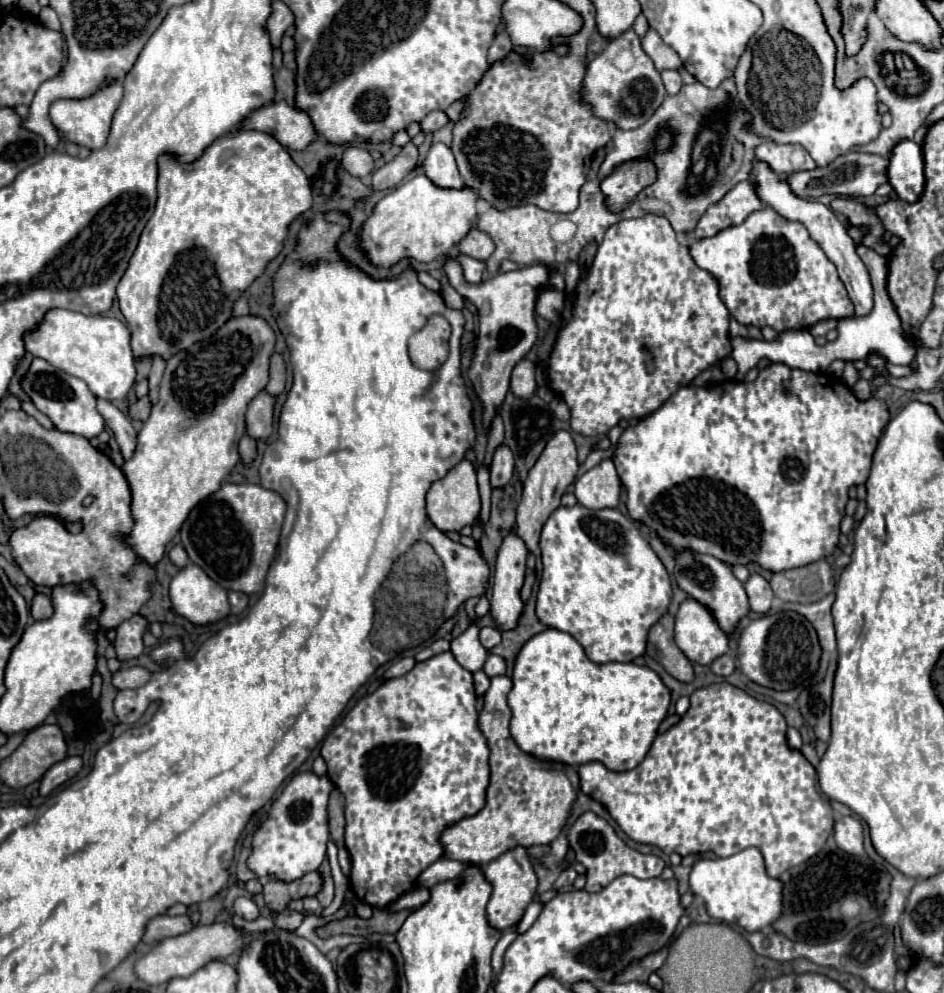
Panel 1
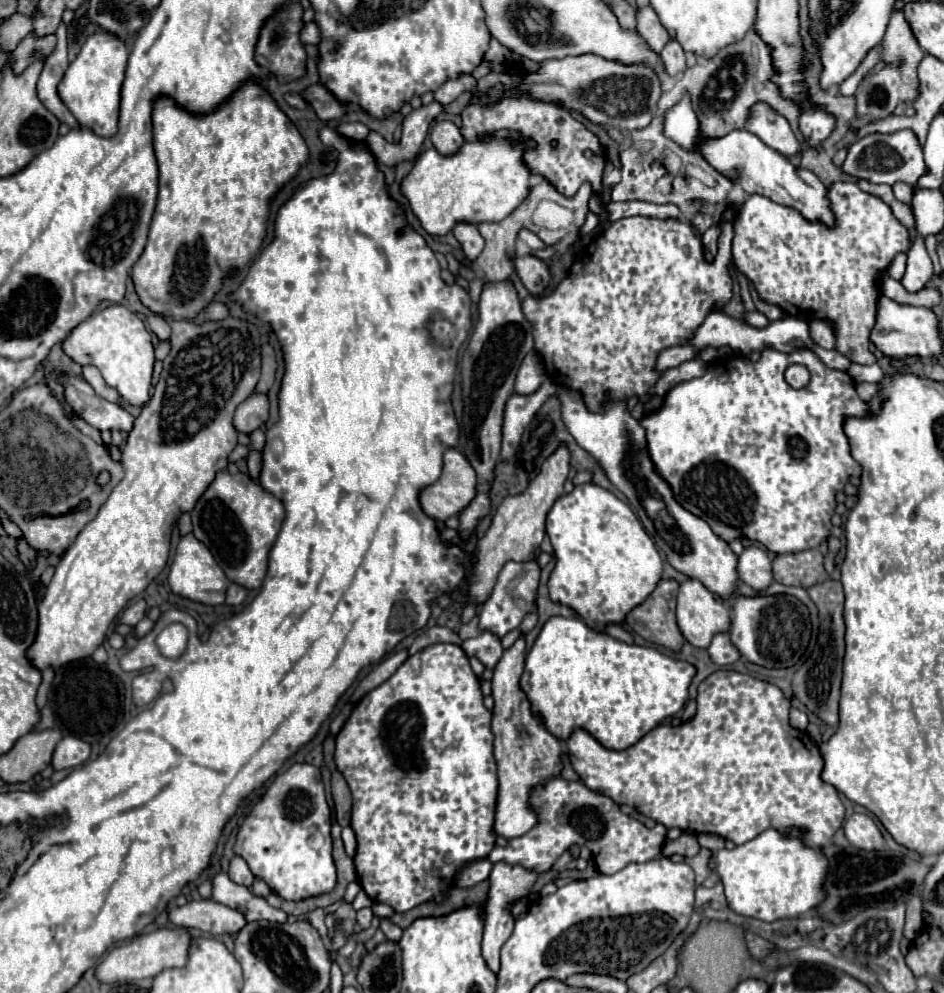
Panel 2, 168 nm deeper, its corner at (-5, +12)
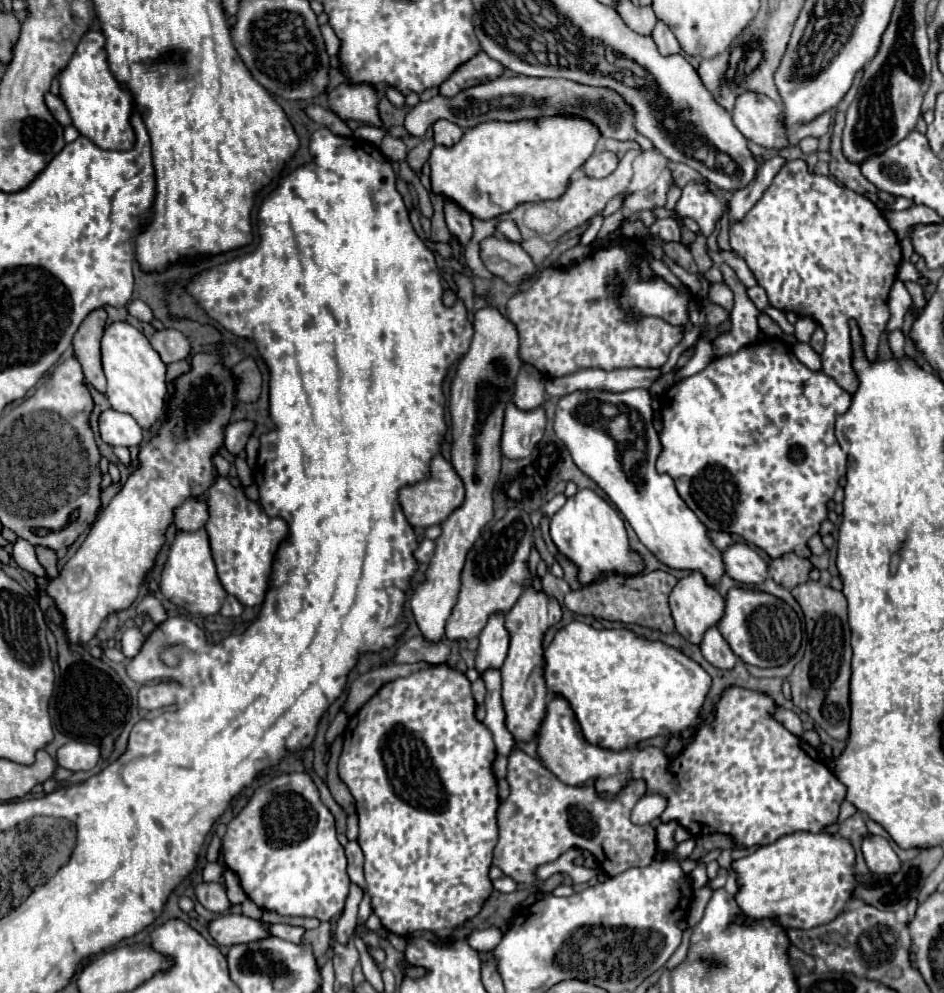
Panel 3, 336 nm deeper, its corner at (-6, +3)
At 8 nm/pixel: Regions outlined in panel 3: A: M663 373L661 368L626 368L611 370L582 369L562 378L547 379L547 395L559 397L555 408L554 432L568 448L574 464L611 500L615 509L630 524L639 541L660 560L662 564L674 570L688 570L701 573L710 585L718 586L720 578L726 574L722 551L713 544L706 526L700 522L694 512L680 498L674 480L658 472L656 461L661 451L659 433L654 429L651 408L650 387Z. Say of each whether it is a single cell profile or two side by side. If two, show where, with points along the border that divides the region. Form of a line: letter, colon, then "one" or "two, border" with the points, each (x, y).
A: two, border (647, 389), (632, 388), (623, 391), (576, 390), (559, 397)

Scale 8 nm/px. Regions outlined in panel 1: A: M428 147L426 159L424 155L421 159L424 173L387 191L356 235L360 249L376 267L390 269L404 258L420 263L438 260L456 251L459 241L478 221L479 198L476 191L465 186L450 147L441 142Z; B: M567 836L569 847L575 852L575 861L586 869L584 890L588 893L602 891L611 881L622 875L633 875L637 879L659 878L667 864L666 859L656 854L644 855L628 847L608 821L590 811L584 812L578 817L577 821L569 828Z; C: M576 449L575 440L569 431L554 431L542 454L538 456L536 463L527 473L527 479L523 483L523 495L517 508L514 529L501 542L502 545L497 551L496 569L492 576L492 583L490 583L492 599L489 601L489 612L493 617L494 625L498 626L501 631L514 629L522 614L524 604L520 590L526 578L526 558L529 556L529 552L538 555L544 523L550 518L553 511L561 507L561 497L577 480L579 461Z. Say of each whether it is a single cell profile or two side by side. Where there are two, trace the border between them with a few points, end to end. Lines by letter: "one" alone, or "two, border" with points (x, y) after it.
A: two, border (423, 173), (437, 186), (442, 188), (461, 189), (464, 185)
B: one
C: two, border (514, 528), (522, 540), (529, 551)

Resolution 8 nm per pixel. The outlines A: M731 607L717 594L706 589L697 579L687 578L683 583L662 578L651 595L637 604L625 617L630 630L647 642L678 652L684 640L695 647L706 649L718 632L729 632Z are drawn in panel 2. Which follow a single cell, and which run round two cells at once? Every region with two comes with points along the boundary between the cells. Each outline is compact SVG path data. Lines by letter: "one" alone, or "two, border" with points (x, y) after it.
A: two, border (680, 584), (675, 597), (675, 620), (684, 639)

